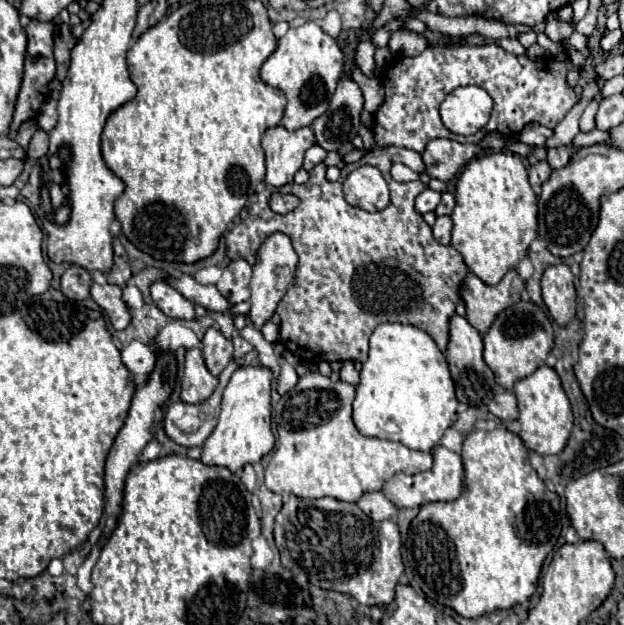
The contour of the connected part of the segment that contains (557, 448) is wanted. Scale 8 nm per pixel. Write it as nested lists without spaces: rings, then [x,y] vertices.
[[[548,365],[538,367],[532,375],[514,383],[514,395],[518,399],[518,423],[522,427],[520,437],[526,449],[536,451],[540,455],[558,455],[570,439],[574,415],[556,371]]]

